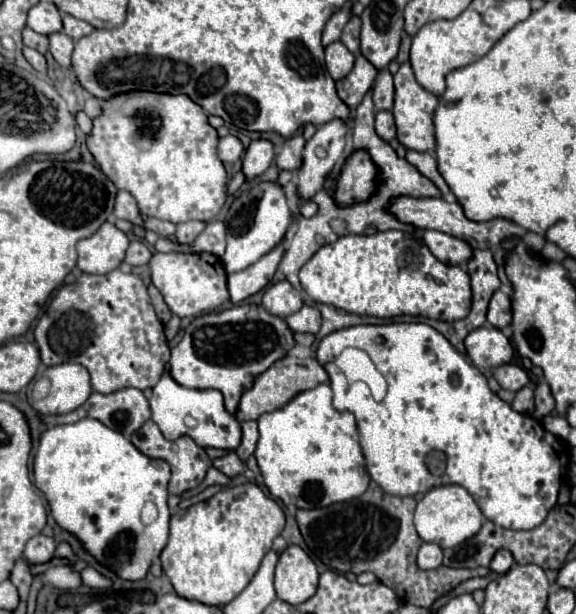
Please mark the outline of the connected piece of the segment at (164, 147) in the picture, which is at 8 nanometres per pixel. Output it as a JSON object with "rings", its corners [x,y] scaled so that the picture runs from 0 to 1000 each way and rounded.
{"rings":[[[224,151],[220,158],[193,158],[193,164],[179,164],[175,174],[179,174],[179,187],[161,197],[161,217],[151,226],[151,239],[161,249],[168,269],[179,275],[179,282],[186,282],[186,288],[200,298],[200,305],[224,311],[238,324],[245,347],[255,353],[273,353],[273,357],[297,360],[297,363],[321,363],[332,357],[356,360],[356,363],[370,360],[394,324],[394,282],[391,282],[391,272],[380,262],[377,243],[373,243],[373,236],[380,230],[377,213],[359,200],[359,187],[352,184],[352,178],[345,178],[345,171],[339,171],[328,158],[318,158],[318,155],[297,158],[297,155],[276,155],[276,151]]]}

